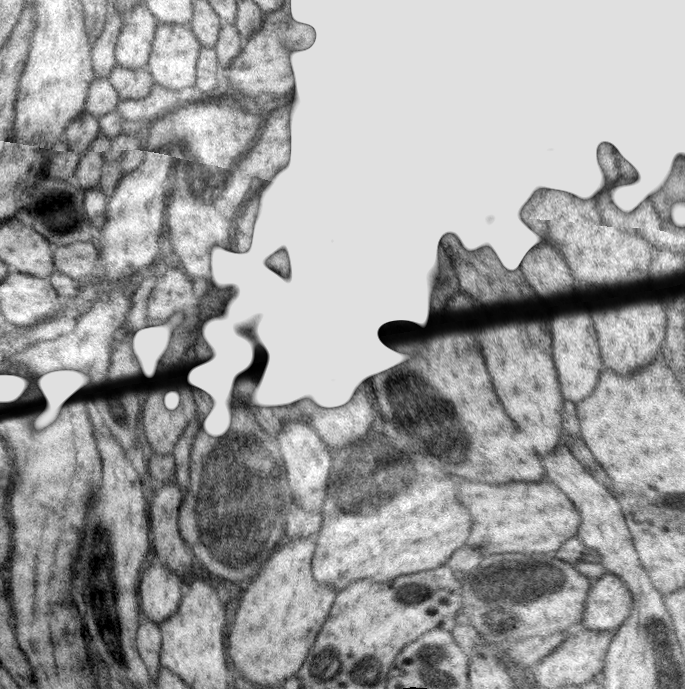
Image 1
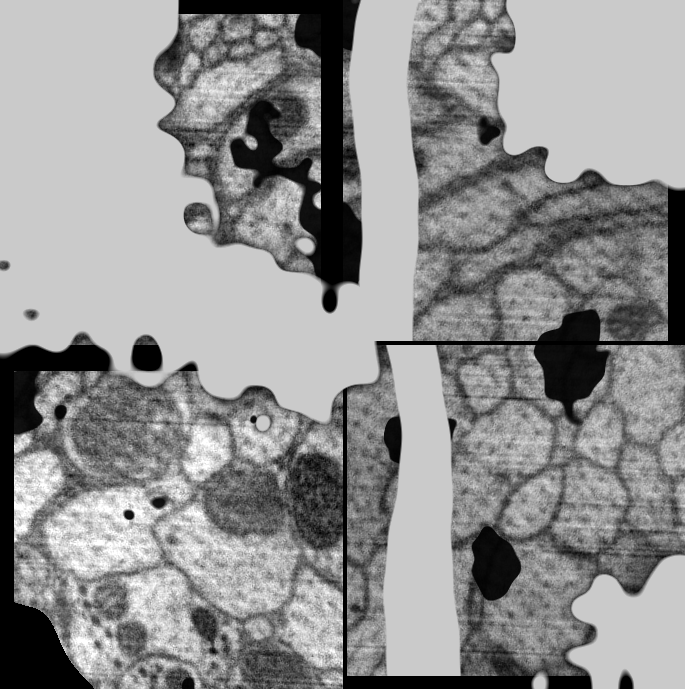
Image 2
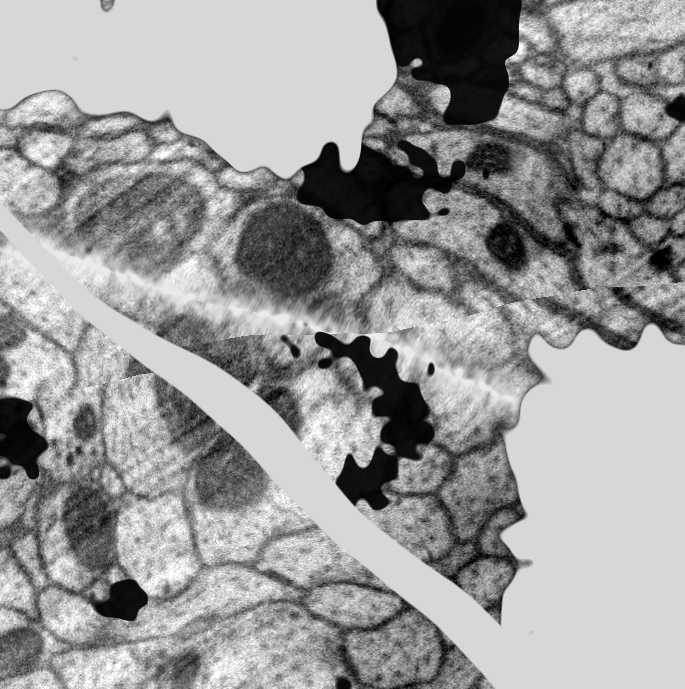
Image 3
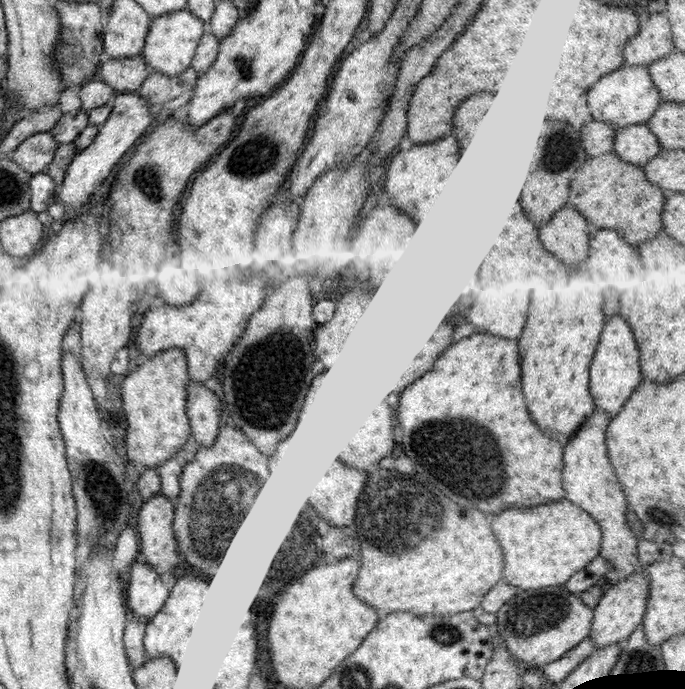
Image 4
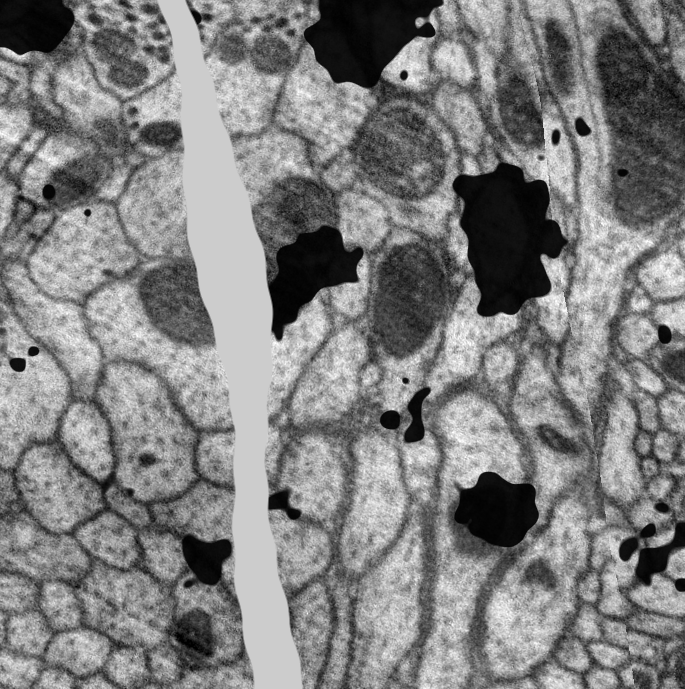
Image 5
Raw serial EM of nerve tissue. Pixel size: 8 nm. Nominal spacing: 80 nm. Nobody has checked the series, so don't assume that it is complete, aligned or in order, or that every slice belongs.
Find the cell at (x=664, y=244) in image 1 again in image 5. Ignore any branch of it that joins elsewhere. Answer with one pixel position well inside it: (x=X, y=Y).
(x=81, y=651)

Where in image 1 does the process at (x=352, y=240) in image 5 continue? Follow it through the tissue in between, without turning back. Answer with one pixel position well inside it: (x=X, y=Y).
(x=307, y=463)

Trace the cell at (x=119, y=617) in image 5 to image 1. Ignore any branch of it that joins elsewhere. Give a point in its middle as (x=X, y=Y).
(x=598, y=242)

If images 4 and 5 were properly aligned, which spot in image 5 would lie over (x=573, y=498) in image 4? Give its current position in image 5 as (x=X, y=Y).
(x=76, y=301)

